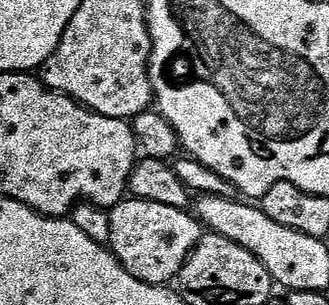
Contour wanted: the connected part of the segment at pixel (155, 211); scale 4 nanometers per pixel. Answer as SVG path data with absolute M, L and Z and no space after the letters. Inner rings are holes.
M125 197L108 211L110 237L107 246L116 260L128 270L138 281L168 285L179 276L185 261L192 250L199 245L202 238L202 224L195 214L179 211L170 205L154 205L154 201L142 201Z

